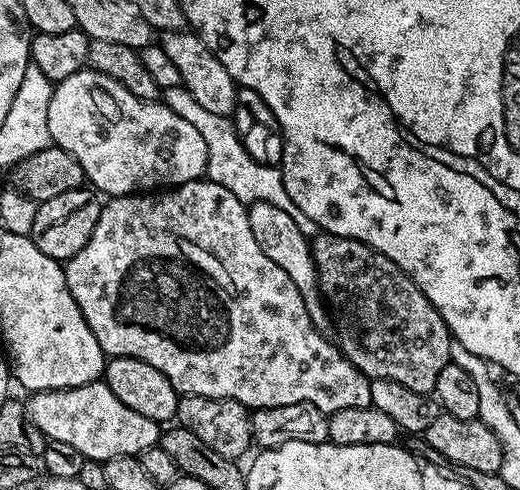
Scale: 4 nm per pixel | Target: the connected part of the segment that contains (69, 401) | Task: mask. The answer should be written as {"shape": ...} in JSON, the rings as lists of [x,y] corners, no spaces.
{"shape":[[[104,381],[68,389],[33,392],[26,403],[26,411],[32,417],[36,429],[40,429],[47,440],[64,441],[74,446],[87,461],[140,456],[144,449],[152,449],[160,443],[160,424],[152,421],[152,417],[144,417],[128,409],[128,405],[119,401],[116,393],[112,393]]]}

